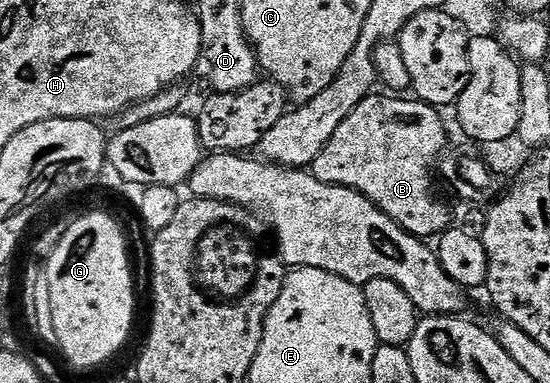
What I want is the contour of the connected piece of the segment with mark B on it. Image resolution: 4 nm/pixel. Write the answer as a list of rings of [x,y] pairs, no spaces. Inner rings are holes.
[[[373,94],[363,100],[352,111],[350,118],[338,126],[338,131],[330,142],[314,158],[310,166],[313,176],[322,182],[342,186],[362,194],[374,206],[378,206],[390,217],[399,228],[409,232],[412,236],[421,238],[439,237],[440,233],[447,232],[450,227],[448,208],[436,197],[432,189],[432,172],[437,171],[438,165],[445,155],[444,147],[448,144],[448,136],[444,133],[444,124],[440,121],[441,113],[431,104],[423,104],[415,98],[393,98],[391,95]]]

